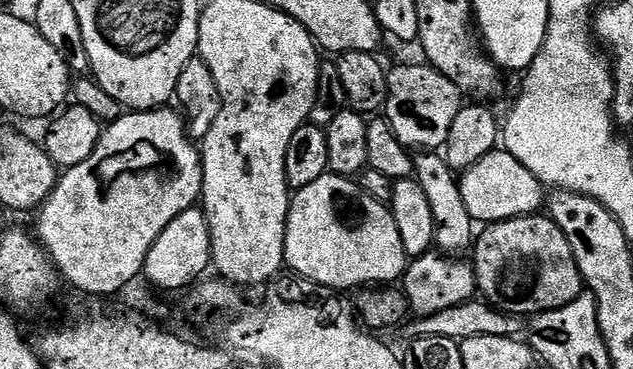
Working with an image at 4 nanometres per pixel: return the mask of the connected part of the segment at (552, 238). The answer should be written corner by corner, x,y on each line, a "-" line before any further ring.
528,214
526,218
510,218
504,222
493,222
482,227
473,242
473,265
475,267
475,285
478,293
491,306
510,315
534,316
544,314
546,310
556,310
584,293
585,283
577,268
573,248
565,240
565,232
549,216

